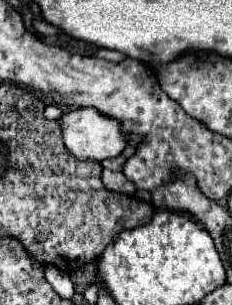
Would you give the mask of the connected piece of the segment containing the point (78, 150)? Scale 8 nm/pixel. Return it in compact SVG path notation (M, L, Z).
M77 108L71 112L63 112L57 124L63 132L63 142L67 146L67 152L79 160L103 162L107 158L119 156L127 144L127 136L121 132L119 122L99 114L95 108Z

